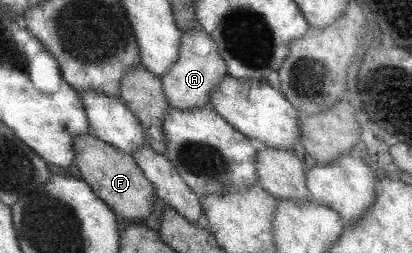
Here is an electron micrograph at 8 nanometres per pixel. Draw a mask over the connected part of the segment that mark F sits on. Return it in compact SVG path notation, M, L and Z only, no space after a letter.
M89 134L77 139L76 164L82 178L119 216L131 222L131 220L147 220L153 214L156 188L133 155Z

